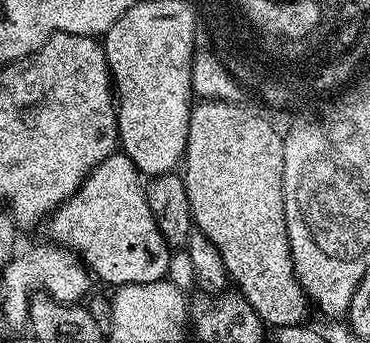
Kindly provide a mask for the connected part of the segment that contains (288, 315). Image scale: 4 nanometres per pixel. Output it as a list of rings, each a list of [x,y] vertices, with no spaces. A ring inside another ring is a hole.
[[[200,99],[193,104],[188,142],[182,158],[182,176],[189,197],[192,224],[198,232],[206,235],[206,239],[210,239],[210,243],[214,243],[235,292],[244,297],[246,303],[250,303],[252,310],[268,327],[299,325],[305,320],[304,312],[310,309],[304,288],[298,284],[294,275],[290,243],[286,235],[283,166],[284,139],[281,130],[276,130],[262,114],[247,109],[244,103],[234,101]]]

